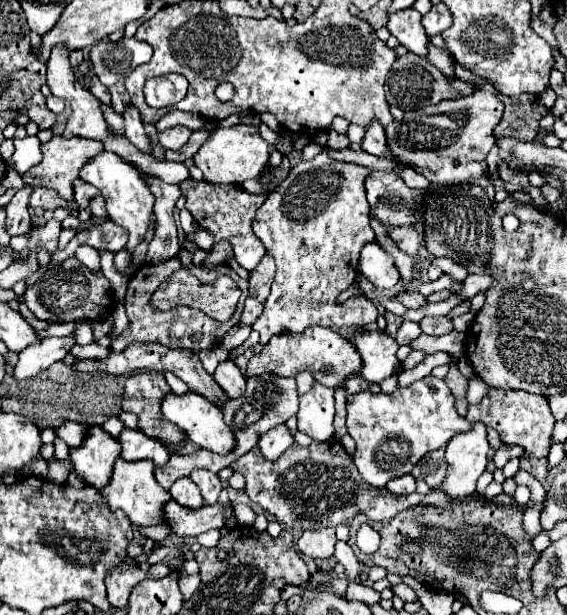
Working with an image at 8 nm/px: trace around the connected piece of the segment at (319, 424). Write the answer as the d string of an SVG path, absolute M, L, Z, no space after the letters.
M316 383L306 395L300 397L300 411L296 417L298 431L316 441L330 439L334 433L334 389Z

